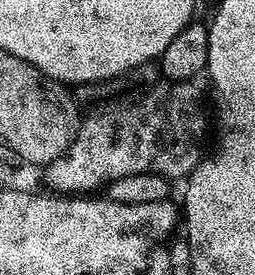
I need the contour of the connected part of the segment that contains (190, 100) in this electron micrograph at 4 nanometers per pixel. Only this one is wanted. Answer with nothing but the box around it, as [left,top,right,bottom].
[45,80,206,194]

